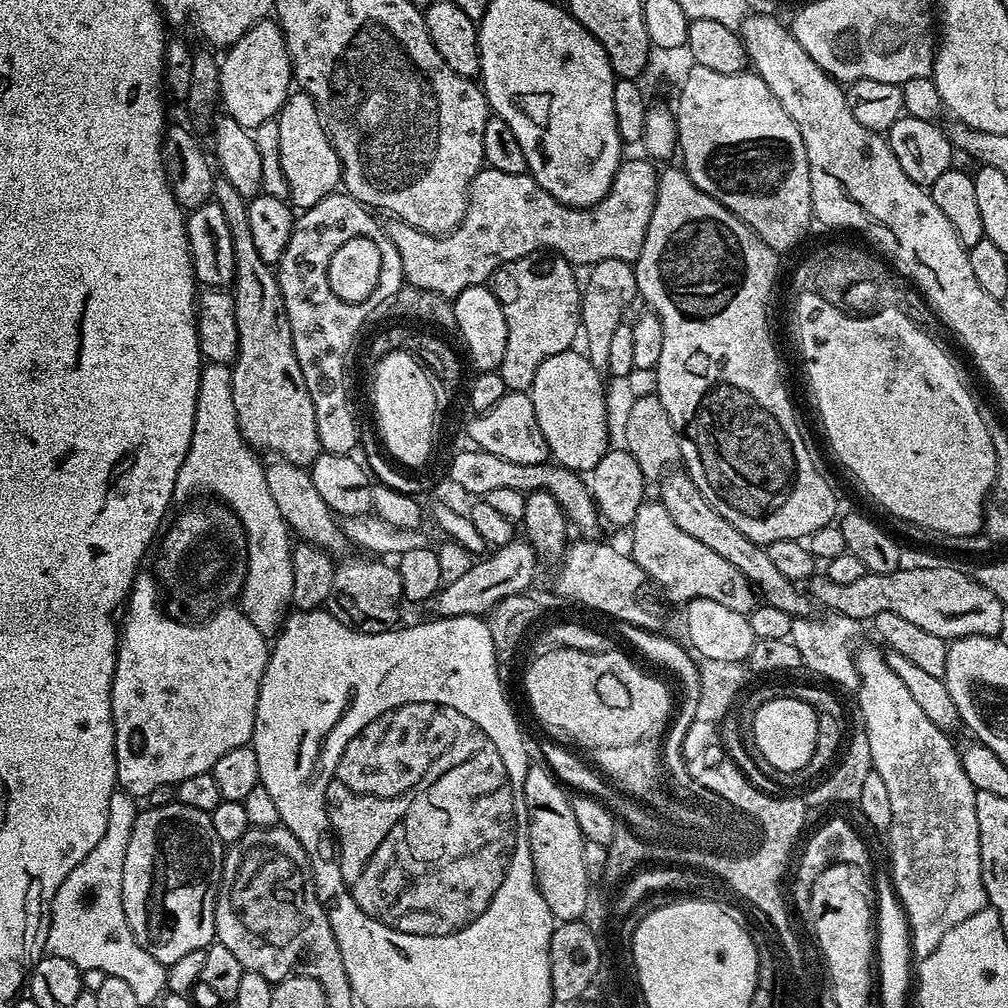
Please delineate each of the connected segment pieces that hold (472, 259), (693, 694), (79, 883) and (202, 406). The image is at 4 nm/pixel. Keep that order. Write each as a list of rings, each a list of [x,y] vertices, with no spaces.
[[[621,159],[610,190],[589,208],[571,208],[558,202],[558,198],[546,194],[546,190],[542,190],[542,186],[538,186],[538,182],[534,182],[534,178],[527,174],[502,174],[502,170],[494,170],[487,166],[481,168],[468,188],[466,214],[453,232],[447,232],[444,236],[431,236],[398,219],[393,219],[392,225],[390,223],[387,225],[386,231],[390,242],[394,242],[398,258],[402,258],[405,281],[413,288],[455,298],[470,286],[491,281],[498,266],[514,258],[531,256],[534,252],[554,252],[569,260],[574,266],[581,266],[580,264],[591,266],[598,262],[606,262],[606,258],[635,262],[642,254],[642,242],[646,242],[646,230],[650,226],[650,214],[654,214],[660,177],[657,165],[651,159],[639,159]]]
[[[620,624],[618,630],[624,635],[624,640],[630,647],[637,648],[650,663],[657,664],[658,667],[672,672],[673,678],[680,683],[680,692],[684,697],[681,700],[679,697],[678,707],[662,737],[662,764],[666,772],[676,772],[676,776],[684,776],[684,769],[689,766],[684,760],[686,730],[690,730],[690,722],[697,719],[696,711],[698,710],[698,694],[700,693],[700,666],[697,657],[683,643],[680,645],[678,641],[671,640],[670,637],[664,636],[665,634],[660,632],[647,632],[629,624]]]
[[[123,790],[113,792],[106,834],[66,874],[66,882],[54,894],[52,918],[48,921],[48,937],[43,947],[47,955],[66,958],[66,962],[74,962],[81,970],[102,970],[105,976],[122,978],[134,990],[138,1004],[146,1006],[155,1005],[163,997],[168,987],[168,969],[134,938],[122,906],[122,862],[126,862],[126,846],[130,846],[134,830],[136,804],[137,797]]]
[[[205,363],[200,369],[198,382],[198,402],[194,410],[194,434],[190,438],[190,450],[182,462],[182,470],[178,470],[178,478],[174,482],[173,501],[180,502],[195,492],[213,492],[231,508],[240,519],[244,528],[246,545],[246,563],[244,566],[244,585],[240,587],[238,607],[254,626],[266,638],[275,637],[280,631],[286,613],[292,603],[294,590],[294,570],[292,569],[293,541],[288,541],[290,529],[270,494],[270,486],[266,486],[266,474],[261,457],[256,457],[252,445],[247,444],[238,426],[238,414],[234,410],[234,394],[232,393],[232,369],[226,364]]]

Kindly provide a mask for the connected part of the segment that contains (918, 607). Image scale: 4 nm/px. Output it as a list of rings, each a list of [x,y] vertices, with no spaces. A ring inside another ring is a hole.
[[[941,566],[938,569],[904,569],[899,568],[890,574],[874,574],[865,571],[862,578],[855,582],[830,582],[827,574],[817,574],[810,581],[810,596],[817,605],[820,604],[828,612],[837,612],[838,615],[845,615],[847,618],[858,619],[861,622],[870,622],[878,614],[899,614],[901,618],[906,618],[914,622],[914,626],[927,630],[929,634],[938,634],[938,638],[947,640],[961,640],[967,636],[995,636],[999,637],[1000,627],[1004,624],[1005,604],[986,586],[982,586],[976,581],[975,575],[963,572],[960,568],[947,568]]]

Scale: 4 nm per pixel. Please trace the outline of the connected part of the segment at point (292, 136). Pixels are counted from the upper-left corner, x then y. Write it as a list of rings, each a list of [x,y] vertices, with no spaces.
[[[293,91],[288,101],[281,106],[280,115],[275,121],[278,126],[278,150],[282,150],[282,170],[286,173],[288,183],[288,200],[300,210],[314,206],[314,202],[322,202],[322,198],[326,198],[341,187],[342,177],[340,159],[330,142],[328,131],[324,128],[324,121],[320,119],[316,104],[304,92]]]

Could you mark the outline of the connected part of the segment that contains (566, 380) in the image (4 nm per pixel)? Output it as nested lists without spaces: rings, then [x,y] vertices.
[[[569,350],[562,354],[554,354],[554,358],[546,358],[542,366],[538,366],[538,374],[534,374],[534,382],[530,395],[534,402],[534,415],[538,417],[538,427],[542,430],[542,438],[546,438],[548,455],[562,468],[581,474],[591,473],[594,466],[602,458],[602,454],[610,447],[608,441],[608,400],[604,397],[604,380],[601,369],[595,368],[588,357],[580,350]]]

